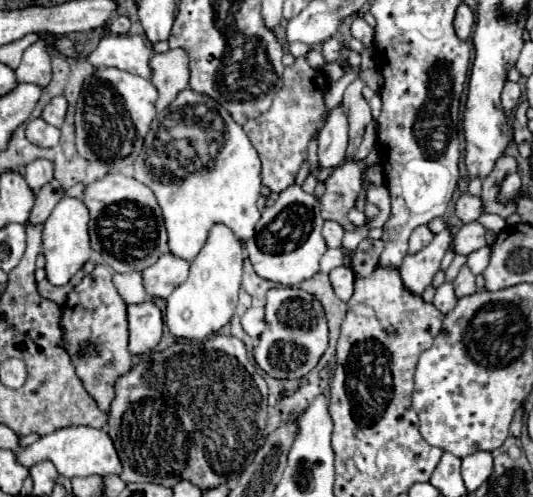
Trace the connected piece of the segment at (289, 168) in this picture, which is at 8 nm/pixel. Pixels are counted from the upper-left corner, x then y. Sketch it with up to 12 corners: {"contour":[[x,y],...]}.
{"contour":[[285,68],[271,108],[243,126],[261,182],[295,182],[325,112],[317,70]]}

